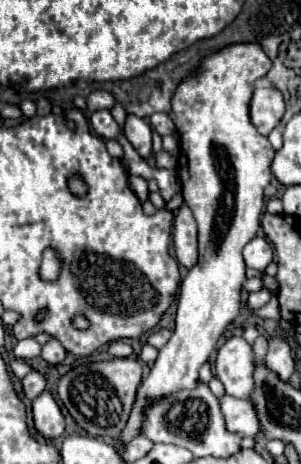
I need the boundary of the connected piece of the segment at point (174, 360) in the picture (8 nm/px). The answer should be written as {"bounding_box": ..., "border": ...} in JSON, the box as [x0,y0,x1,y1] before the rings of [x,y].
{"bounding_box":[121,44,275,442],"border":[[[229,44],[225,52],[205,56],[201,68],[181,80],[173,94],[171,116],[181,142],[177,174],[183,200],[199,226],[199,262],[181,282],[173,336],[159,350],[155,366],[139,386],[121,442],[139,434],[145,406],[181,388],[197,386],[201,364],[211,356],[219,336],[241,310],[241,284],[245,282],[241,250],[261,226],[263,190],[271,180],[269,164],[275,154],[269,140],[249,120],[249,100],[253,84],[267,76],[271,66],[269,56],[257,44]]]}

